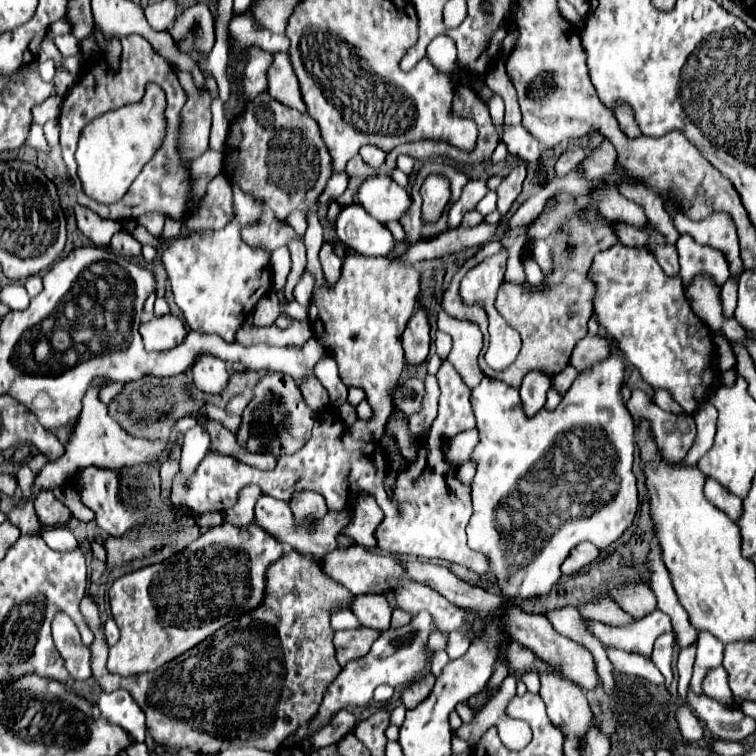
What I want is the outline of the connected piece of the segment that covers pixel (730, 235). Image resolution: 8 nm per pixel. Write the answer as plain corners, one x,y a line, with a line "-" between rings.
667,202
667,212
671,214
677,230
681,234
689,234
699,244
709,244
713,248
719,248
725,252
727,262
731,264
731,276
739,274
743,270
743,262
739,256
739,240
737,240
737,228
733,224
733,218
727,212
715,212
713,216
707,216
705,220
689,220
673,202

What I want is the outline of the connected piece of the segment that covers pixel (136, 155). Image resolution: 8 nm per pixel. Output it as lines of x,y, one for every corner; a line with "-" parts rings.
155,84
147,86
147,94
141,102
127,104
119,110
95,118
89,126
85,126
75,154
77,176
83,184
83,192
101,204
121,200
141,168
163,144
165,130
165,92

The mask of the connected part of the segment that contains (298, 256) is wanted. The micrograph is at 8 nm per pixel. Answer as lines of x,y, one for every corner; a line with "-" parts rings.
293,240
293,242
289,244
289,252
291,252
293,268
291,268
291,274
289,274
287,284
285,284
285,290
283,290
287,304
293,302
293,298
295,298
295,296
293,296
293,290
295,290
297,282
301,280
301,276
303,276
303,272
305,272
305,244
299,242
299,240

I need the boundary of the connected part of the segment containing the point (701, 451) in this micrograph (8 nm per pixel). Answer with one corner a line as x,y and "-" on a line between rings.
709,402
703,403
694,414
697,428
695,442
679,464
695,465
711,448
716,433
717,410

